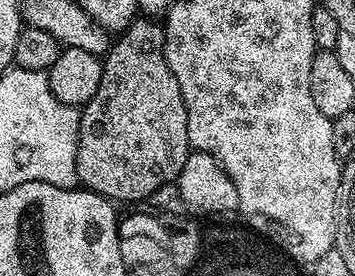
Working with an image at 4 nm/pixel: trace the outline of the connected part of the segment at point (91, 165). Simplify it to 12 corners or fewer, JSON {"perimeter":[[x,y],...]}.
{"perimeter":[[138,17],[80,108],[80,186],[148,200],[190,153],[165,28]]}

